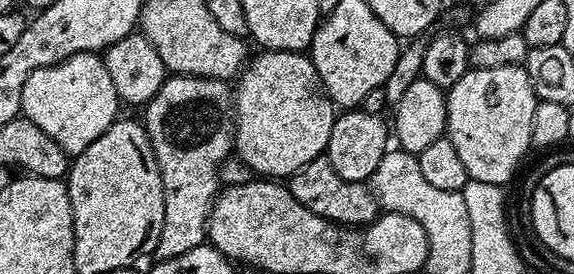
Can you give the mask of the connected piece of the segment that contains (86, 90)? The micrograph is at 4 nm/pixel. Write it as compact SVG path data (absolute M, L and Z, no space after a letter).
M80 53L56 65L36 69L36 73L24 81L21 114L30 119L32 125L40 125L70 157L84 153L100 133L116 122L120 115L118 107L116 85L112 85L112 77L108 77L105 58L98 53Z

